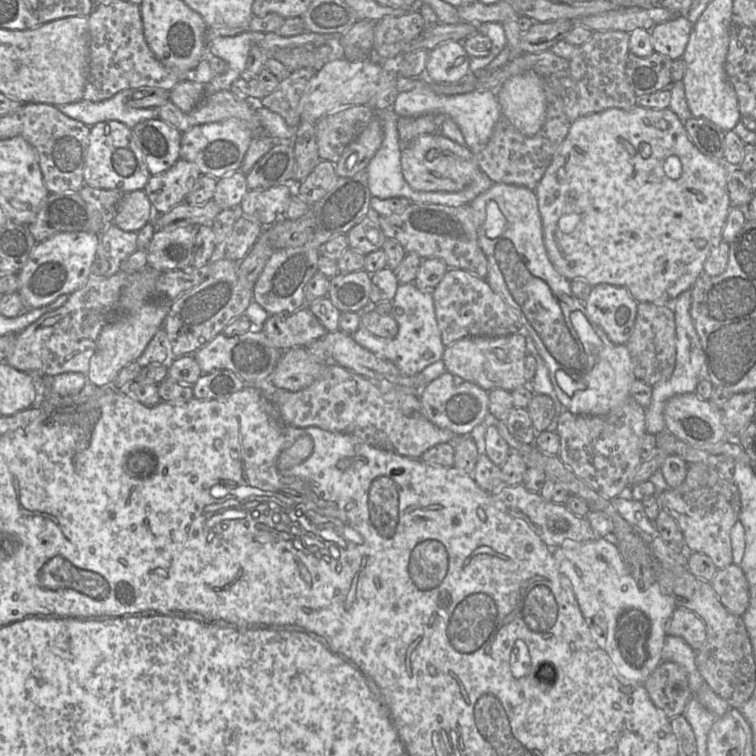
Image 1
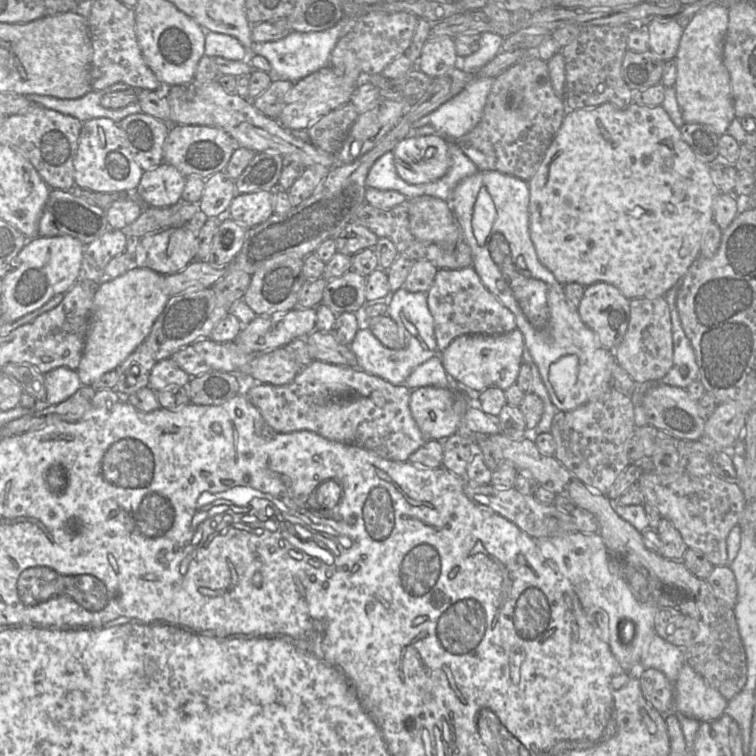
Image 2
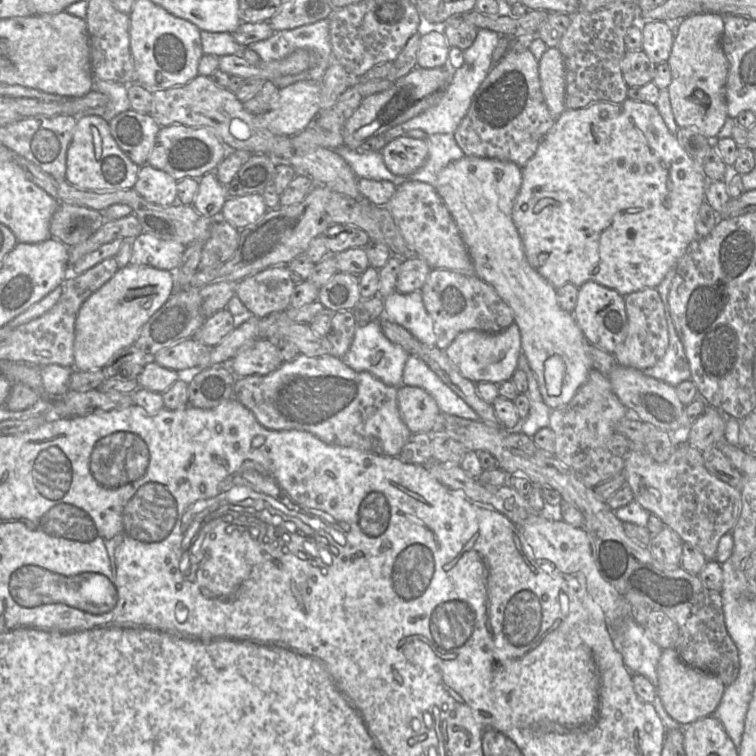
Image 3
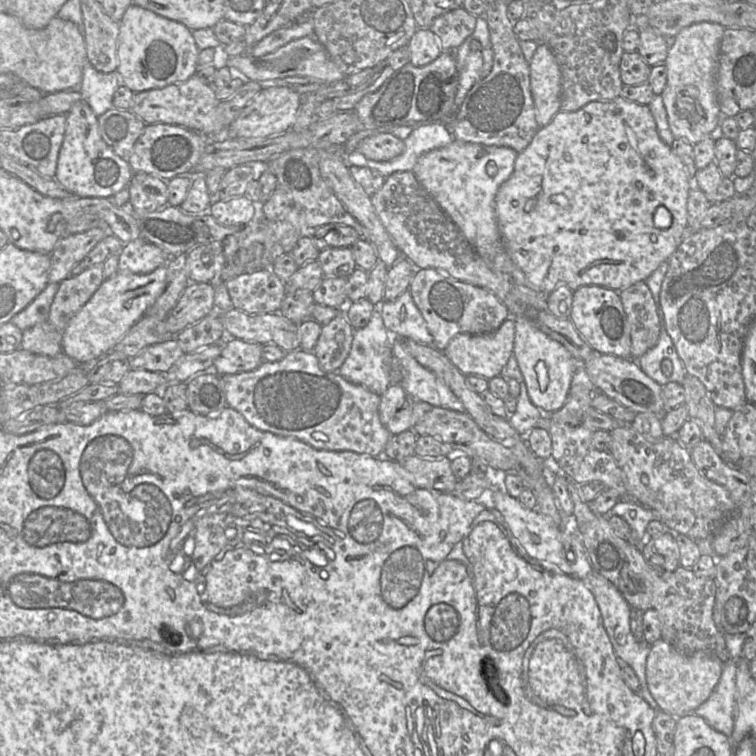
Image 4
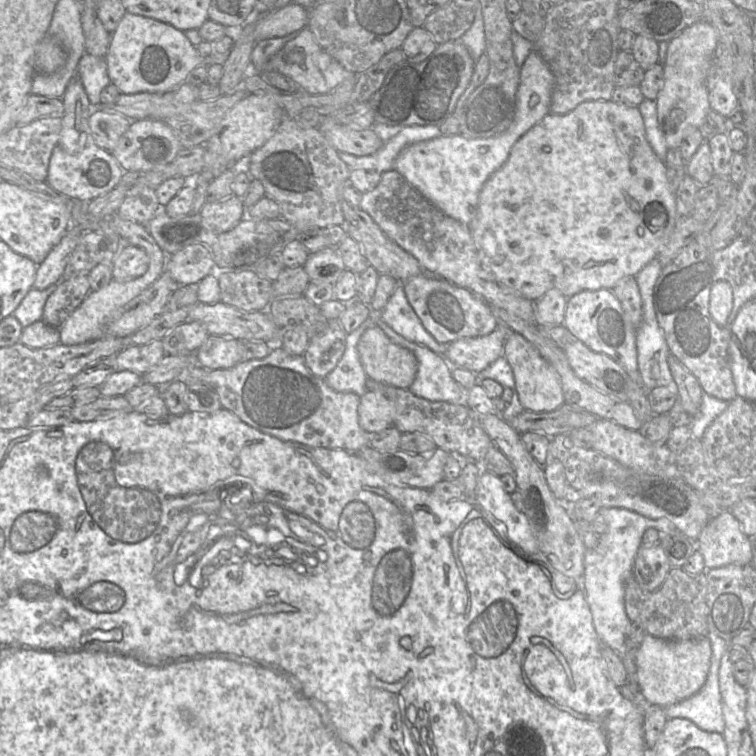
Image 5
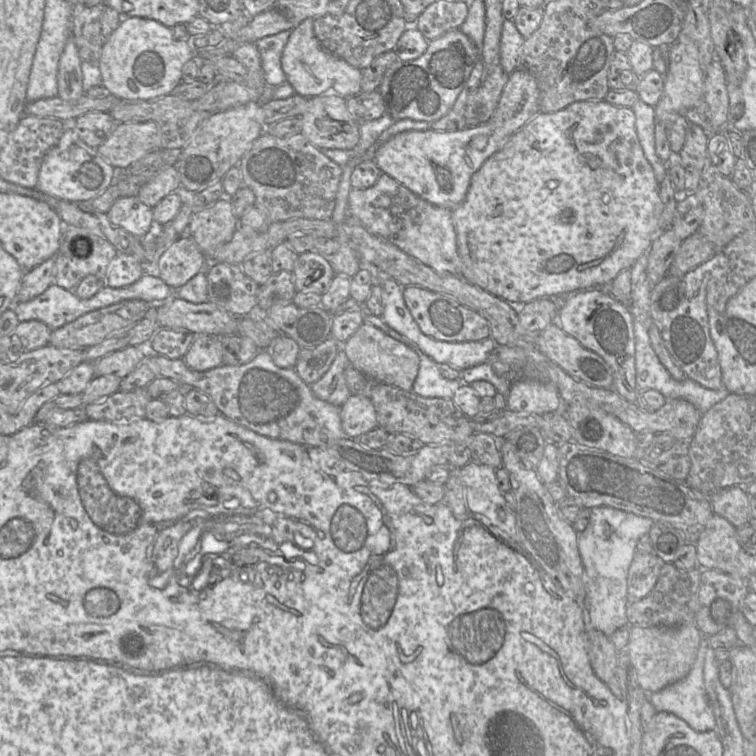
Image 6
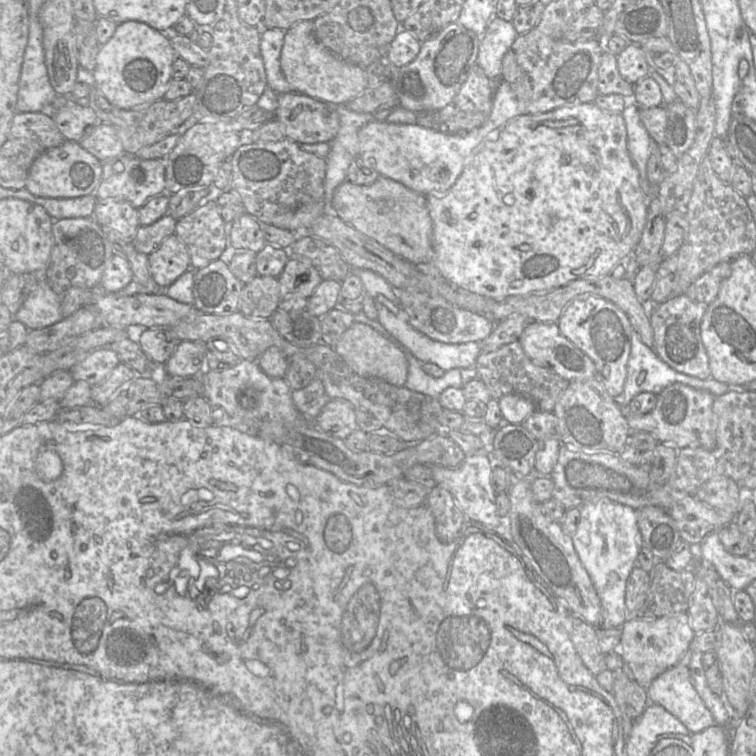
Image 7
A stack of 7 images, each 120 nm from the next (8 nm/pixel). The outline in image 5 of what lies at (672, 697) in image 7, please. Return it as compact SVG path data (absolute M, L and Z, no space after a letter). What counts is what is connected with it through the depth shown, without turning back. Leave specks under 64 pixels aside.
M708 633L712 647L711 666L703 687L694 695L664 708L668 718L686 718L700 729L722 734L725 721L722 712L722 701L719 687L719 667L721 658L730 648L728 640Z

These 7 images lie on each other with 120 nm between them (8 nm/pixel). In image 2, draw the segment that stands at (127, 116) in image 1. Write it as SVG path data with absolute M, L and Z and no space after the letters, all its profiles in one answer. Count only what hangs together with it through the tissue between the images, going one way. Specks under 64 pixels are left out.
M104 89L97 92L86 93L84 96L75 99L60 99L52 96L36 95L26 96L35 105L41 105L48 109L70 115L85 122L89 119L106 117L115 123L123 118L142 112L138 102L132 103L122 108L108 109L101 105L104 96Z

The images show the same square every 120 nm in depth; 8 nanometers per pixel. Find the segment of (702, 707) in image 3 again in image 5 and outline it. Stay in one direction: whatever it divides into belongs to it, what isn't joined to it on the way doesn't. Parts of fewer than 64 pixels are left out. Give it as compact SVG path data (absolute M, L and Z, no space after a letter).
M644 636L636 655L639 687L651 703L663 708L697 693L705 684L711 666L712 647L707 637L668 640Z

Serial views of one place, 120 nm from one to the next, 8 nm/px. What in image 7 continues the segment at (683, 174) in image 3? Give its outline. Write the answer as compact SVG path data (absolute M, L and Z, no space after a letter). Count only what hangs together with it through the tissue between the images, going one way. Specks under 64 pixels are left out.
M593 102L568 104L545 113L523 114L511 119L472 154L450 189L425 197L433 223L432 266L443 279L455 287L495 300L547 292L577 279L609 275L617 264L634 252L641 239L648 213L648 196L641 189L639 171L627 149L627 131L623 116L619 112L602 110Z

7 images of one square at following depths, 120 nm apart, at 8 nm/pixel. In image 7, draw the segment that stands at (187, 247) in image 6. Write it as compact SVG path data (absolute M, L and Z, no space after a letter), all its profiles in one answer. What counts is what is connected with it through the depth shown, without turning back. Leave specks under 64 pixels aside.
M173 234L148 256L148 266L156 285L164 290L191 269L191 259L186 246Z

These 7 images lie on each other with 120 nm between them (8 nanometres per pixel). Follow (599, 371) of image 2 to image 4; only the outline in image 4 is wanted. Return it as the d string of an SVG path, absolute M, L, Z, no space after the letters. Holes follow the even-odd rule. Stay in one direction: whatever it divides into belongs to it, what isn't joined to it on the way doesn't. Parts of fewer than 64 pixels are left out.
M454 139L447 146L420 156L412 172L485 263L512 281L514 294L537 310L548 310L546 299L549 293L526 285L525 275L506 252L498 229L495 197L499 187L513 173L516 157L517 152L508 147L486 146ZM492 165L496 167L494 174L491 171ZM513 317L515 336L513 355L523 375L532 403L544 414L559 410L566 402L577 361L558 341L543 333L526 317Z

